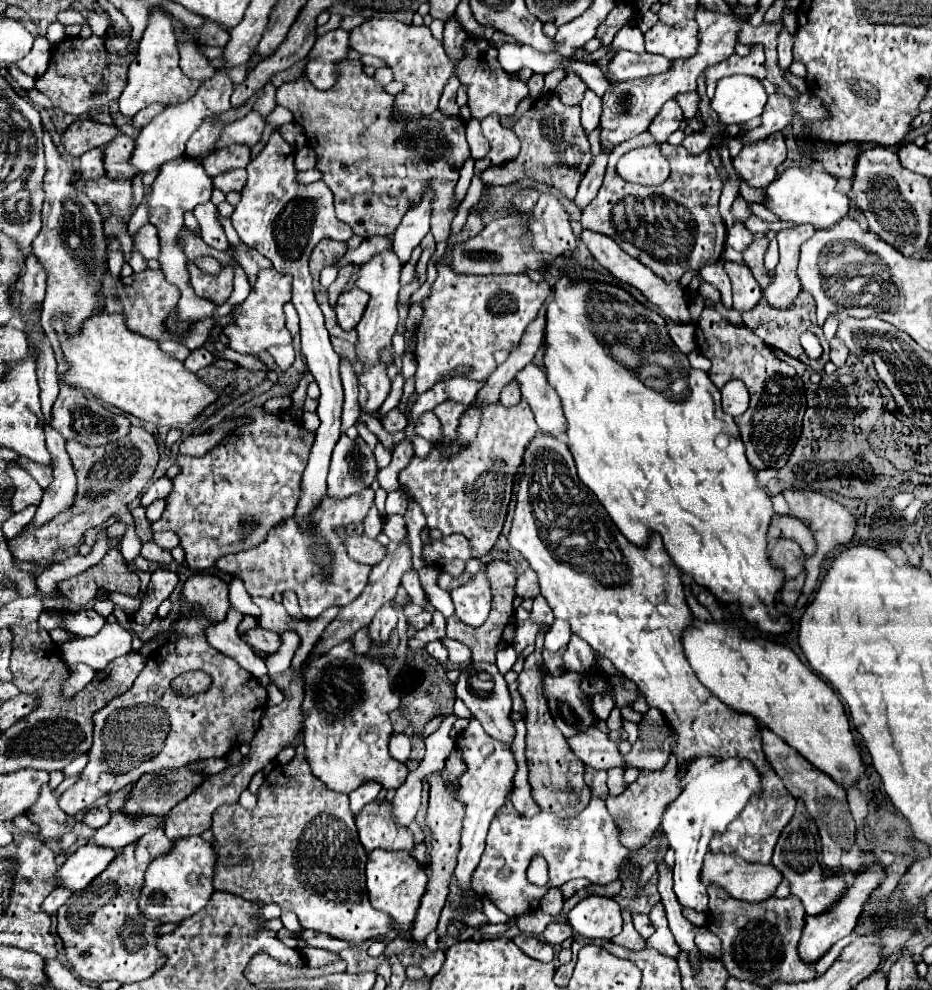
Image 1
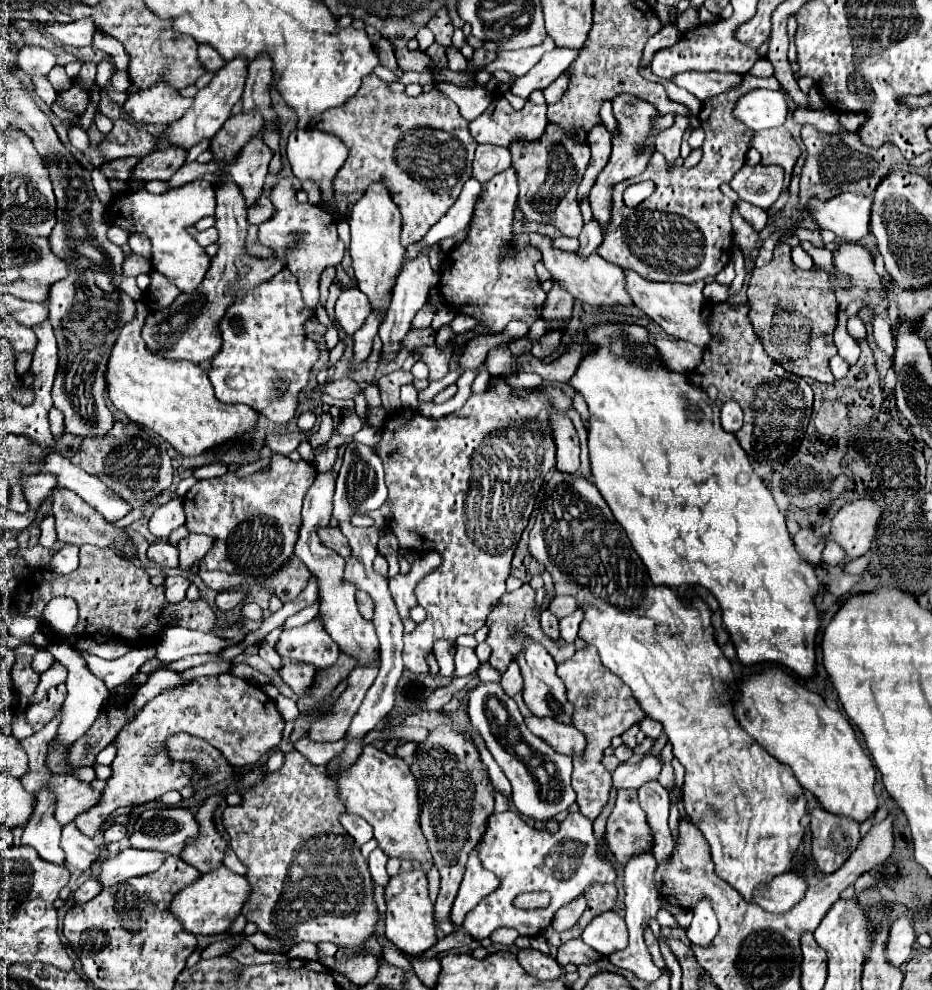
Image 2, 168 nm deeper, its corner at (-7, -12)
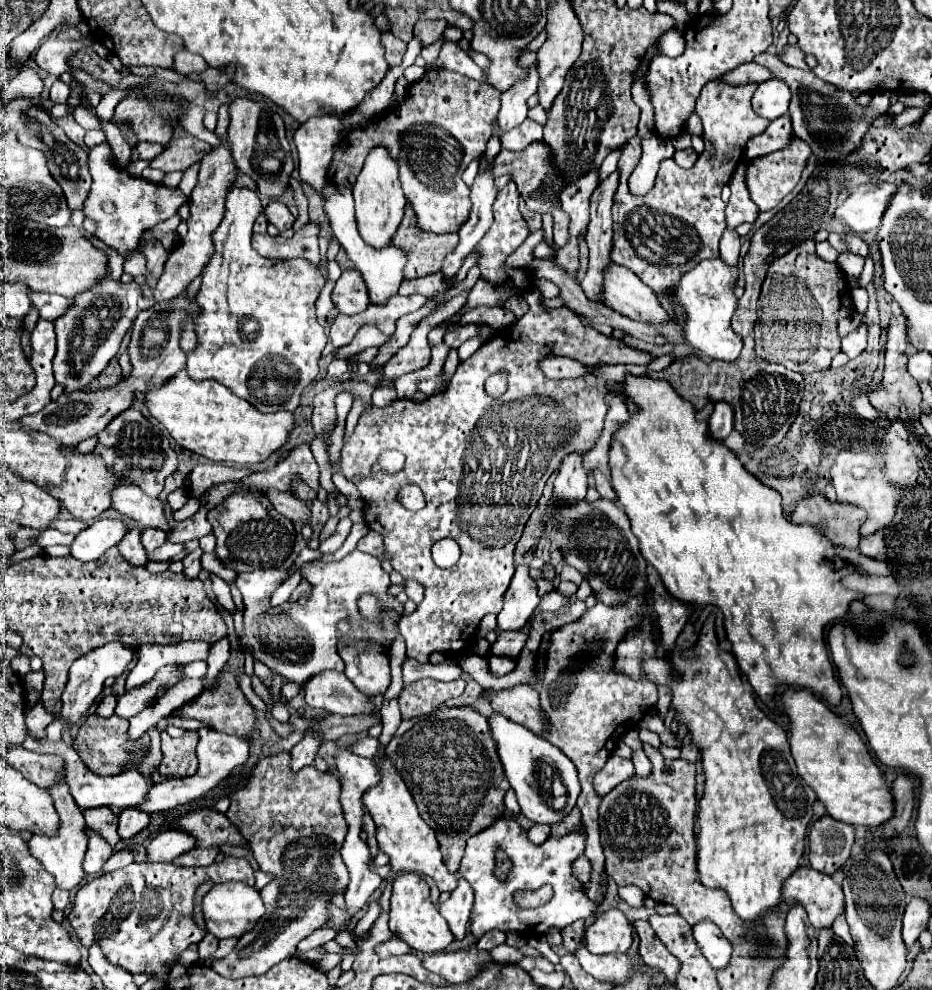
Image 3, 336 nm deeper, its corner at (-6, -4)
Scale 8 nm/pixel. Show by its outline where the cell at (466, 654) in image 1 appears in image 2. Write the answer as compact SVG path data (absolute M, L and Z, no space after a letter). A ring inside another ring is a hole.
M481 664L477 670L477 676L479 676L479 680L485 680L485 682L493 682L493 680L499 682L501 680L501 676L493 670L491 664Z

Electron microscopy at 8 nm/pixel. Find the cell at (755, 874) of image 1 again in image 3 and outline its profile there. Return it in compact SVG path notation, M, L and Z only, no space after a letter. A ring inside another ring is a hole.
M798 868L782 888L788 902L798 900L810 916L810 924L816 930L832 928L836 916L844 912L844 894L840 884L830 876L812 868Z

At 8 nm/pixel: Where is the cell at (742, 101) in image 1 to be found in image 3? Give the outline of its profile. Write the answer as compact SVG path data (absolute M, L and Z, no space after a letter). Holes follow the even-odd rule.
M772 78L758 84L758 90L754 92L752 98L754 112L768 120L784 116L788 112L788 104L790 104L790 88L780 78Z

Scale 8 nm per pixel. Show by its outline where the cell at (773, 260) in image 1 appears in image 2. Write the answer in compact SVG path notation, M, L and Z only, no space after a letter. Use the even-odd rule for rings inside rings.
M793 246L791 248L791 258L793 258L793 262L795 262L797 268L803 268L803 270L811 270L813 268L811 256L801 246Z

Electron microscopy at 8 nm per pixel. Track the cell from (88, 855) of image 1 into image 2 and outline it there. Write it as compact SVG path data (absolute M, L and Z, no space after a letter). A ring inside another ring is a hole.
M121 850L117 856L101 862L101 870L95 874L95 880L101 880L103 888L125 882L131 876L141 876L155 872L167 854L163 852L145 852L145 850Z

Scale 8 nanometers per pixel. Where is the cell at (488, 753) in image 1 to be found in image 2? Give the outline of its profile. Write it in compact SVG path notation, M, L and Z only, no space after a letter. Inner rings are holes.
M477 848L469 854L469 860L467 860L467 870L465 870L465 876L463 876L463 882L461 882L461 888L457 892L457 898L455 898L455 904L453 904L453 910L451 910L451 920L455 924L461 924L465 914L475 908L489 892L493 892L495 888L499 886L499 880L493 872L489 872L479 856L477 856Z

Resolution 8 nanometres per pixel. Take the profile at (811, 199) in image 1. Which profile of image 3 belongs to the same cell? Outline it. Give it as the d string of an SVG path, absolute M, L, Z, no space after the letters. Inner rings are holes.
M862 184L856 194L850 194L838 208L836 218L844 220L854 232L878 230L884 210L896 192L894 184Z

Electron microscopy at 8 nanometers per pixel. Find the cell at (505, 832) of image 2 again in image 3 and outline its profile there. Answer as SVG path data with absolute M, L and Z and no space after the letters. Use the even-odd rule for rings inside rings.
M502 816L492 824L492 828L486 828L478 834L474 834L464 850L464 858L460 864L458 874L468 880L468 884L474 890L474 908L470 916L470 930L476 938L482 938L488 930L502 930L502 932L518 932L526 938L536 938L546 934L550 928L566 928L576 920L586 920L594 916L597 908L594 902L587 896L583 885L572 874L572 862L584 854L584 830L576 830L564 838L548 838L544 844L536 846L528 840L526 830L512 818ZM490 848L502 848L510 860L512 870L508 874L508 880L500 882L494 876L494 852ZM540 886L552 886L552 900L548 900L544 906L538 908L520 908L514 904L514 894L518 890L538 890Z

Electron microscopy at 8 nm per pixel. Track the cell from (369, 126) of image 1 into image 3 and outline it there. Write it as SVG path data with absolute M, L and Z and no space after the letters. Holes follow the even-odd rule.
M442 68L428 70L422 76L422 80L414 82L408 88L404 104L396 110L390 110L390 120L378 120L376 124L372 124L368 128L354 130L354 132L350 132L350 136L346 136L340 142L340 146L336 148L336 154L332 158L328 178L338 186L352 188L362 170L362 164L364 164L364 158L368 156L368 152L374 146L386 146L390 156L400 166L400 180L402 180L404 196L406 196L406 200L412 202L412 208L418 218L418 226L422 230L430 230L436 234L458 232L462 228L462 224L468 220L470 210L472 210L472 202L468 198L470 188L462 182L462 172L466 170L466 166L470 164L470 160L474 156L478 156L486 150L498 110L500 110L500 92L496 88L492 88L480 80L466 78L452 70L442 70Z

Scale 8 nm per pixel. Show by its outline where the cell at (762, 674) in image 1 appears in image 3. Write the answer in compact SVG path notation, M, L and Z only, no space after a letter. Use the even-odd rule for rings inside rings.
M786 690L782 706L790 720L790 748L798 774L812 786L828 814L850 826L876 828L888 822L894 812L892 790L860 734L842 722L822 700L814 698L810 690Z

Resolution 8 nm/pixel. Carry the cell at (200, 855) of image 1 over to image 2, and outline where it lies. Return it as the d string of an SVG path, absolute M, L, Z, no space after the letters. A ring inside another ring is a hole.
M219 866L213 872L201 874L193 884L177 892L177 896L173 896L171 900L169 912L173 912L173 916L177 916L177 920L191 934L221 934L237 918L247 896L249 896L249 882L245 880L245 876L239 876L225 866Z

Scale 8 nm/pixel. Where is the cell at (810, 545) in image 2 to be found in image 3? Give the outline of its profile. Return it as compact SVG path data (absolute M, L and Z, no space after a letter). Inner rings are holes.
M810 494L796 504L790 520L794 524L822 526L824 534L834 546L856 550L860 542L860 526L866 520L866 512L852 504L830 502L822 494Z

